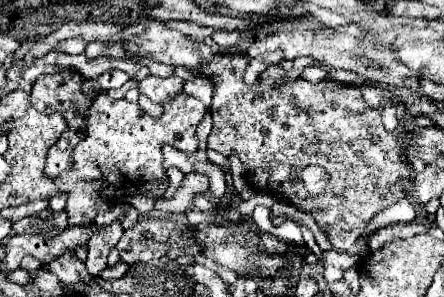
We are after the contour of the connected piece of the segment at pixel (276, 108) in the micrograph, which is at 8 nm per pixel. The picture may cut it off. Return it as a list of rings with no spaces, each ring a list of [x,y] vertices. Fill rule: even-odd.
[[[159,20],[151,22],[143,33],[133,36],[133,39],[133,42],[125,43],[126,51],[130,55],[150,57],[155,62],[199,70],[201,74],[213,78],[213,130],[209,136],[209,148],[221,152],[223,156],[229,156],[229,152],[237,152],[239,160],[247,170],[247,182],[253,192],[271,196],[289,194],[297,208],[307,208],[319,228],[327,234],[335,252],[351,248],[377,212],[409,196],[411,176],[407,156],[403,156],[403,140],[399,140],[401,128],[387,132],[381,118],[383,110],[371,108],[363,100],[363,94],[357,86],[347,86],[335,80],[323,80],[313,84],[299,78],[295,82],[281,84],[275,88],[275,78],[283,76],[283,68],[279,68],[277,64],[269,66],[263,74],[259,74],[253,86],[247,86],[243,82],[247,56],[216,56],[204,42],[185,38],[181,32],[165,28],[165,24]]]

